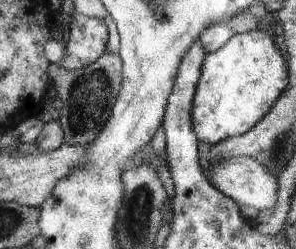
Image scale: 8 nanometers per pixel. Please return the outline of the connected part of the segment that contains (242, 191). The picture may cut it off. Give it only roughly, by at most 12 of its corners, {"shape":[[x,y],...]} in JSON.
{"shape":[[247,156],[203,166],[211,185],[239,205],[273,209],[279,184]]}

